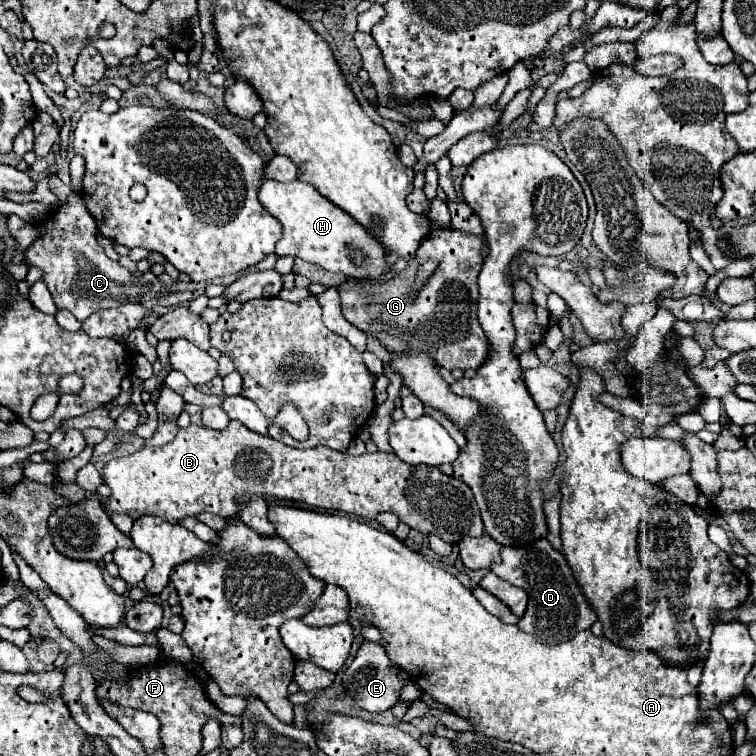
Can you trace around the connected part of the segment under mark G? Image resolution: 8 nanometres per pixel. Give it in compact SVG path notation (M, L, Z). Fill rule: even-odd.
M436 228L422 240L416 257L416 260L407 264L406 268L394 277L394 280L390 280L386 284L370 286L366 280L344 282L340 286L344 318L350 324L358 326L360 330L370 332L378 340L382 340L388 352L402 350L402 352L418 354L418 352L426 350L446 370L454 370L454 368L478 370L490 356L490 342L478 322L478 284L476 284L476 280L478 280L478 274L482 268L482 238L454 230L454 228ZM429 259L438 260L438 270L434 272L434 278L430 278L430 282L421 288L420 292L414 293L412 284L416 278L418 264Z

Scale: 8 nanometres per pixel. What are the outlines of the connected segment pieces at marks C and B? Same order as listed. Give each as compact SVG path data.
M70 194L68 202L62 204L58 210L50 212L48 218L42 222L42 226L46 228L46 232L42 232L40 238L36 238L36 242L26 250L26 262L30 266L38 266L44 272L42 280L46 282L56 306L70 310L80 322L86 320L94 310L112 308L120 304L140 304L152 298L160 298L168 292L168 286L164 286L164 282L160 282L160 278L154 276L154 272L148 270L144 274L132 274L104 254L102 246L96 242L98 233L96 221L86 209L80 194Z
M230 420L224 430L194 424L178 428L174 440L164 446L144 446L128 456L106 462L102 479L94 464L86 464L76 474L76 484L86 492L96 490L103 482L112 490L104 508L108 514L140 514L140 518L134 520L130 538L138 550L150 554L154 560L152 570L144 578L150 594L160 594L164 590L170 582L170 570L176 564L218 554L214 544L200 540L176 522L200 512L236 518L242 506L240 500L256 496L290 500L306 508L346 512L360 518L376 518L380 512L394 512L400 522L410 528L436 534L446 542L460 542L466 536L480 536L484 532L472 490L434 466L410 466L394 452L350 456L348 452L324 446L298 450L270 436L256 434L238 420Z

